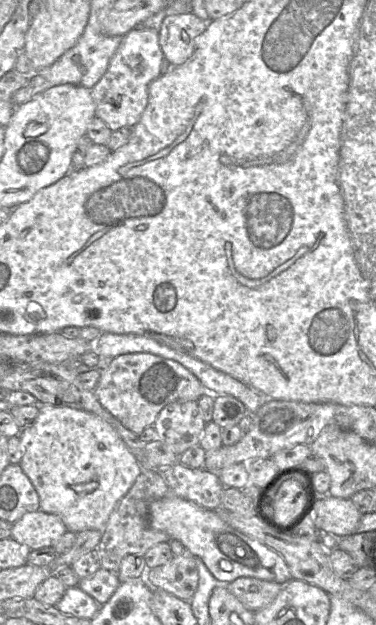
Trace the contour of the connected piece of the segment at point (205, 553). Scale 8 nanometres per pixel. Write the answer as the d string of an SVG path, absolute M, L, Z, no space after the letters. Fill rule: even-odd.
M170 493L150 503L148 522L152 529L165 532L181 542L201 559L219 584L229 584L241 577L253 577L280 584L292 577L280 554L256 539L250 538L224 522L215 510L208 510Z

